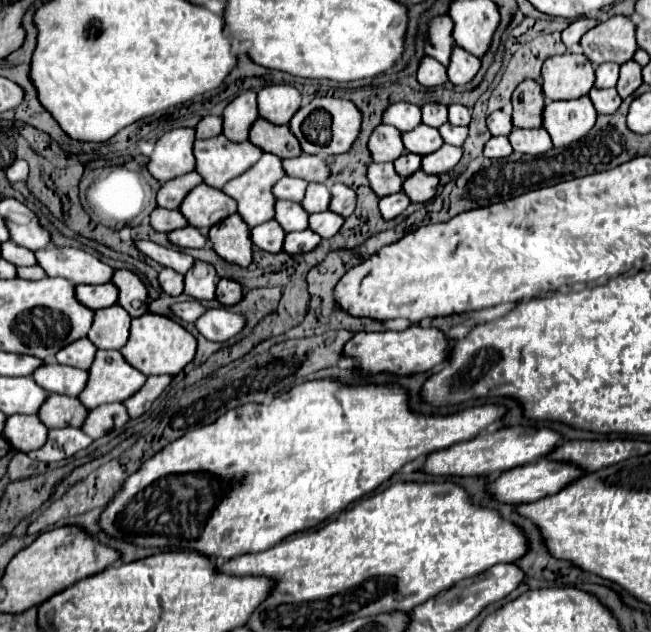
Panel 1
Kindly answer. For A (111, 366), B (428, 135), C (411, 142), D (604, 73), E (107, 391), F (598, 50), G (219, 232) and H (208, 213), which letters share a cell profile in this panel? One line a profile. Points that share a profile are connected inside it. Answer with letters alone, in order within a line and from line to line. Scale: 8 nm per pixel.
A E
B C
D
F
G
H

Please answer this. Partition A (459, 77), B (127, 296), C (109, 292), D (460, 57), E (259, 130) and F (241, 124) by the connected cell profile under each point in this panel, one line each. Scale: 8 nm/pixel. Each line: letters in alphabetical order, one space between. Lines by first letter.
A D
B
C
E
F

